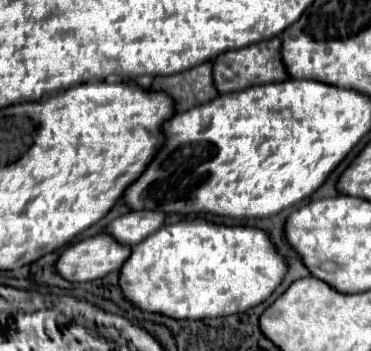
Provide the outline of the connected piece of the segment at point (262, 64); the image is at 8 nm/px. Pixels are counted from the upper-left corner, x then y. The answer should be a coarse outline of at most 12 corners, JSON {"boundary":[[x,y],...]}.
{"boundary":[[281,39],[227,51],[213,61],[219,93],[281,83]]}

